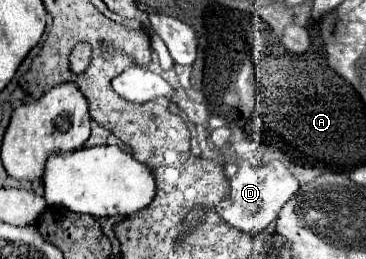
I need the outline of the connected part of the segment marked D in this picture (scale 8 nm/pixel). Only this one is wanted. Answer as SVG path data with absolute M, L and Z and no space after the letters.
M242 161L238 165L238 173L230 179L230 193L226 199L222 199L216 207L216 213L232 227L246 231L250 235L256 235L258 231L264 231L280 213L282 205L298 191L296 177L280 163L270 161L268 165L254 167L248 161Z

